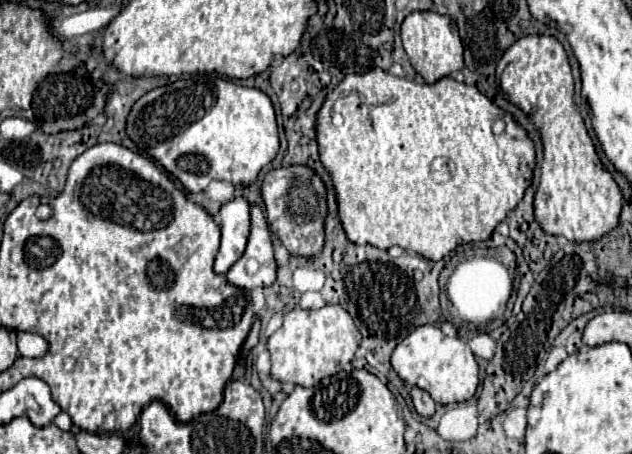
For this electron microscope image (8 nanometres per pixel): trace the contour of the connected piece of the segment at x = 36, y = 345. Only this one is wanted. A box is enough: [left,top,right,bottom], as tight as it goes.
[18,331,46,357]

